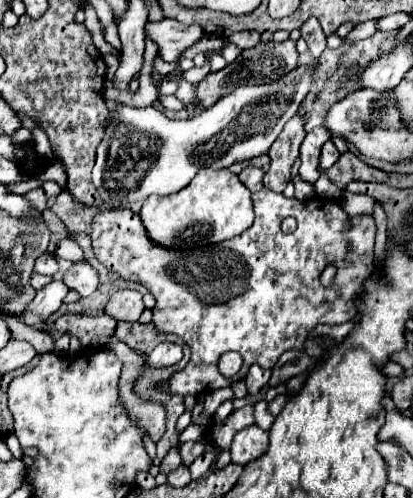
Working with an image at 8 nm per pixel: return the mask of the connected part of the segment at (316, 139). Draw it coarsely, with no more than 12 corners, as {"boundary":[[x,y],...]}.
{"boundary":[[315,127],[301,143],[299,175],[319,179],[319,155],[331,139],[325,127]]}

